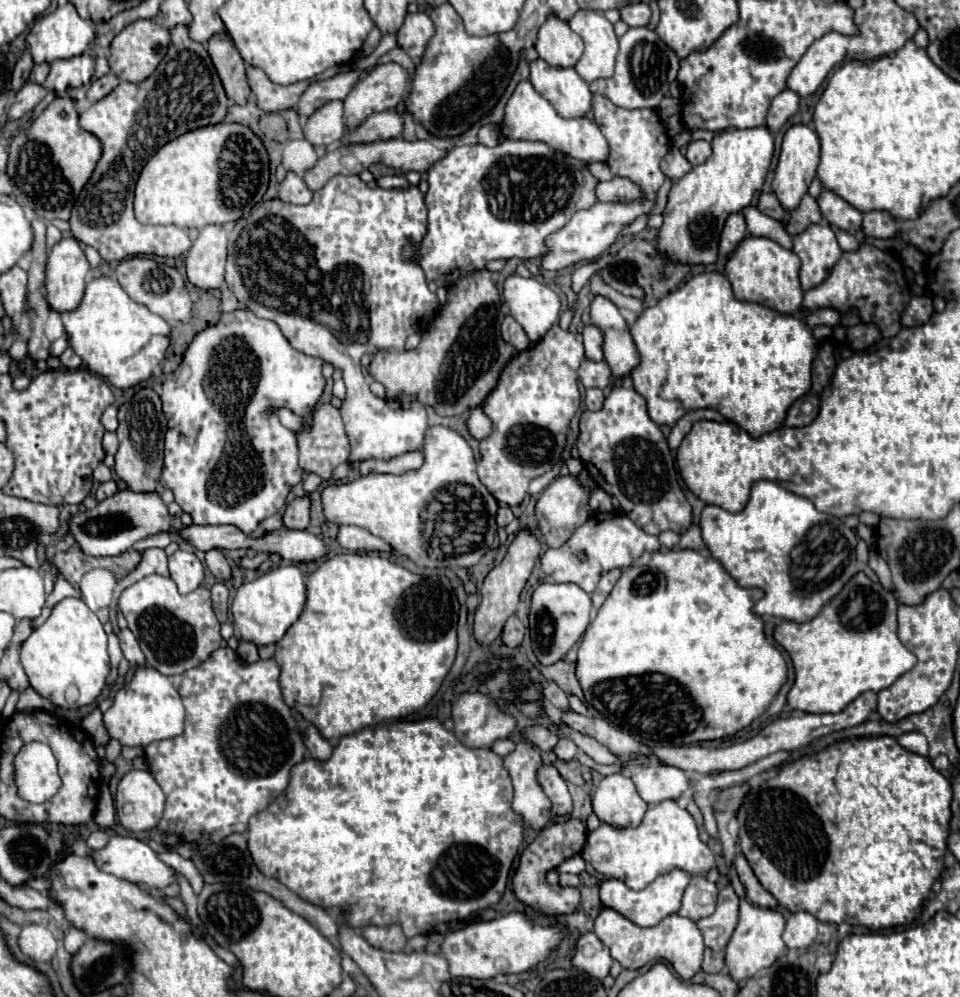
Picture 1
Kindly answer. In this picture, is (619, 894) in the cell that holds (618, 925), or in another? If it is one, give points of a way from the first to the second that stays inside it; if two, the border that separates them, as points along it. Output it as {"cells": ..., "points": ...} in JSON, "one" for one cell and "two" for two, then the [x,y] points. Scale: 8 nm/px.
{"cells":"two","points":[[601,907],[612,908],[619,912],[621,916],[625,916],[625,918],[637,924],[637,926],[645,928],[656,926],[664,917],[677,913]]}

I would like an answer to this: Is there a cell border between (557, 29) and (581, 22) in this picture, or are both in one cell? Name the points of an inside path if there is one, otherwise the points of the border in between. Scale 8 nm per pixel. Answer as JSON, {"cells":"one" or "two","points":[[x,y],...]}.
{"cells":"two","points":[[568,22],[571,30],[577,32],[584,42],[583,56],[575,64],[575,67]]}

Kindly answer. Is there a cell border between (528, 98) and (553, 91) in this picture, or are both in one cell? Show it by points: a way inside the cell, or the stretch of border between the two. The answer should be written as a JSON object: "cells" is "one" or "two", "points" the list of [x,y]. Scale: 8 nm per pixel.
{"cells":"two","points":[[529,79],[533,88],[543,98],[546,98],[563,118],[591,116]]}

